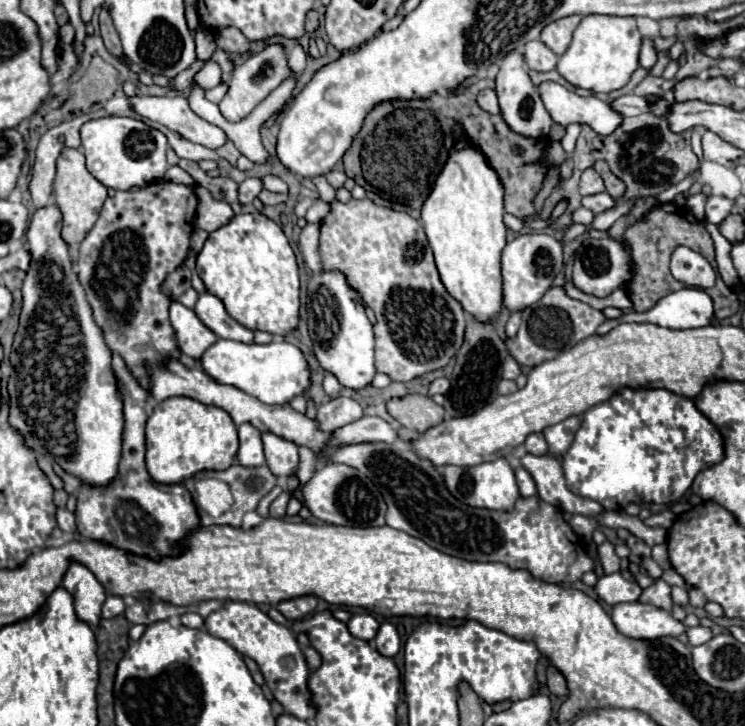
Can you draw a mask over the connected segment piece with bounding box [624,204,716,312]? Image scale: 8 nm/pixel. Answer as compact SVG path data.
M658 204L648 214L638 218L632 226L628 226L624 236L628 238L632 252L634 252L634 258L636 258L634 272L632 272L632 278L628 282L628 296L634 302L636 312L646 312L660 298L684 288L684 284L678 282L670 272L670 254L676 246L680 246L680 244L688 246L690 250L702 254L712 264L712 268L716 268L714 242L712 242L708 230L704 228L704 224L698 222L696 216L686 206L680 208L676 204Z

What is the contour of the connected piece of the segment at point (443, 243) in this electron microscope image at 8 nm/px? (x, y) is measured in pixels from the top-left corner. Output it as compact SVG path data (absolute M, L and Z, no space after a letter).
M454 128L454 148L438 172L430 196L422 204L422 226L434 250L442 284L480 322L490 322L502 308L500 254L506 246L502 216L504 188L498 172L486 164L486 156L478 152L478 144L470 144L462 128Z

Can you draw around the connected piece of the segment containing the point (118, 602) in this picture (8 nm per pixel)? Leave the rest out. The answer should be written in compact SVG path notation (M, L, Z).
M108 596L104 606L102 606L102 618L114 618L114 616L120 616L124 612L124 602L120 596Z

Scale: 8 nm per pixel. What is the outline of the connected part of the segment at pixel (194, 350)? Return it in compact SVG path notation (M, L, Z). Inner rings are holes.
M174 300L170 306L170 322L176 330L176 340L180 350L192 356L196 362L202 358L202 352L206 352L206 348L210 348L218 340L218 336L200 322L194 310Z

